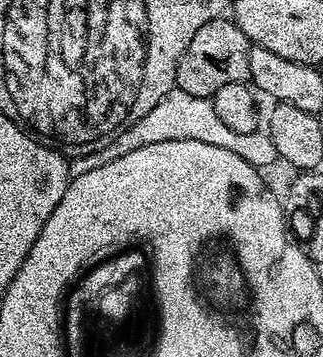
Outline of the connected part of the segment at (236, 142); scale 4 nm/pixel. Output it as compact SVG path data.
M173 88L169 91L169 95L165 95L165 99L161 99L161 103L157 103L157 107L153 107L153 111L141 115L141 119L137 119L137 123L132 128L118 133L109 144L104 145L101 151L70 158L71 175L72 177L86 175L89 171L93 171L93 167L105 167L105 163L121 155L129 155L129 151L137 151L137 147L150 147L153 143L166 141L196 141L209 143L212 147L225 147L225 151L233 151L233 155L241 155L245 163L255 166L260 171L266 170L266 165L277 161L270 133L233 131L217 116L217 111L210 99L194 97L185 91Z

